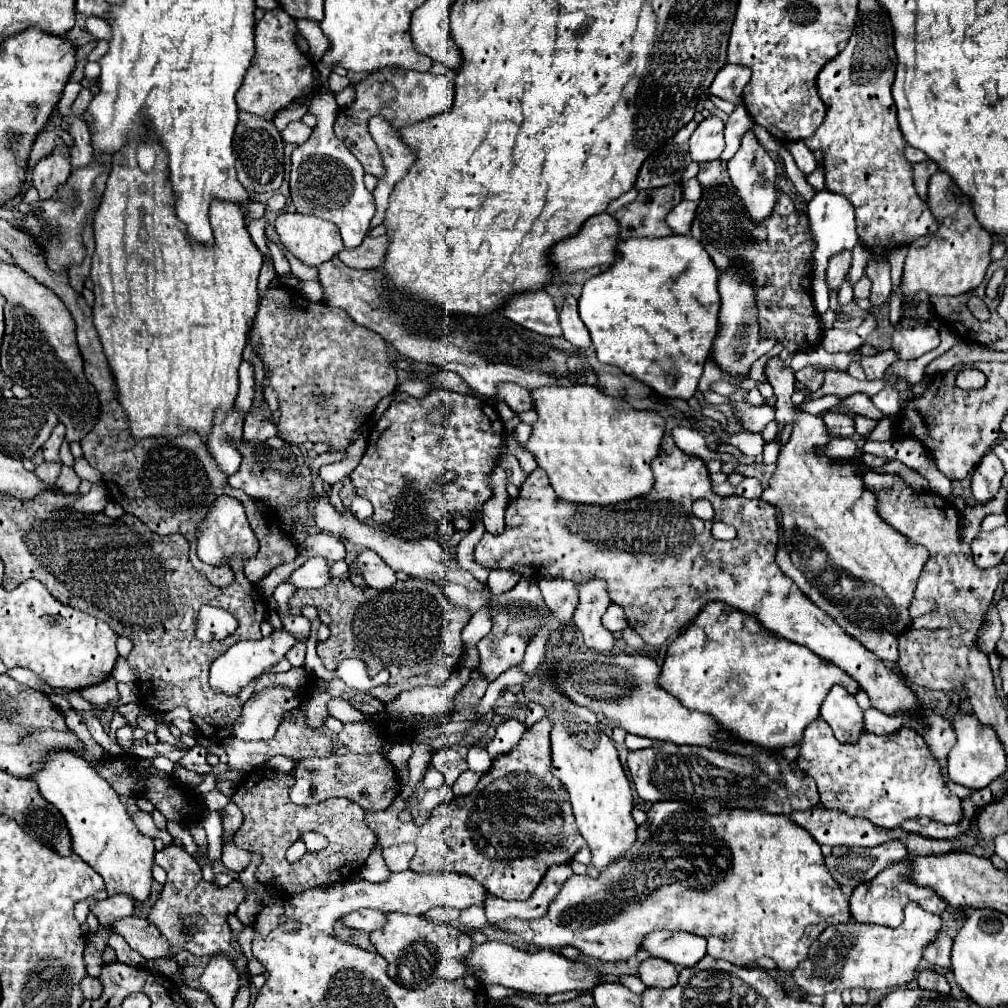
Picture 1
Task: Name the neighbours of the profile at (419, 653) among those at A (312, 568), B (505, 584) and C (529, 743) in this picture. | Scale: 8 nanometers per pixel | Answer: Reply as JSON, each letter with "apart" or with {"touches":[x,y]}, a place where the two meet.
{"A":{"touches":[314,588]},"B":"apart","C":"apart"}

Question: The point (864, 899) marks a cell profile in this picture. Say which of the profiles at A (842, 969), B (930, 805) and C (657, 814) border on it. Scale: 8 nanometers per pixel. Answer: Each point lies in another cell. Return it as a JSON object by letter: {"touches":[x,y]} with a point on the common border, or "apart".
{"A":{"touches":[902,918]},"B":"apart","C":{"touches":[849,909]}}

